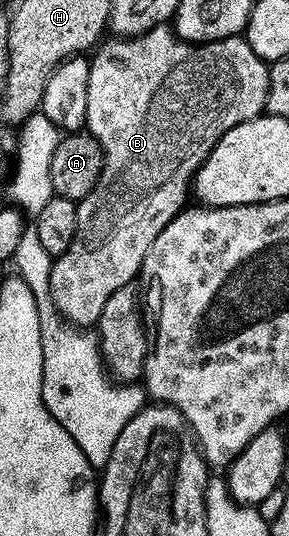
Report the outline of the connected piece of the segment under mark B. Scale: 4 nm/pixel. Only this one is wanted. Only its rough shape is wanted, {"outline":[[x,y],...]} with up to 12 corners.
{"outline":[[157,24],[93,53],[100,178],[50,266],[97,325],[270,70]]}

